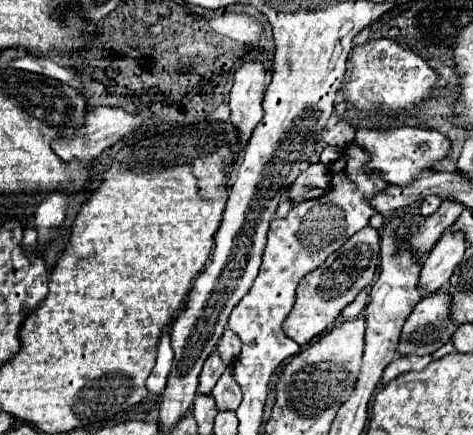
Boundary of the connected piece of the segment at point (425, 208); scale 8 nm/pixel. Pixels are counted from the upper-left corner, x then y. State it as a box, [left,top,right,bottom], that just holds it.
[420,195,442,217]

